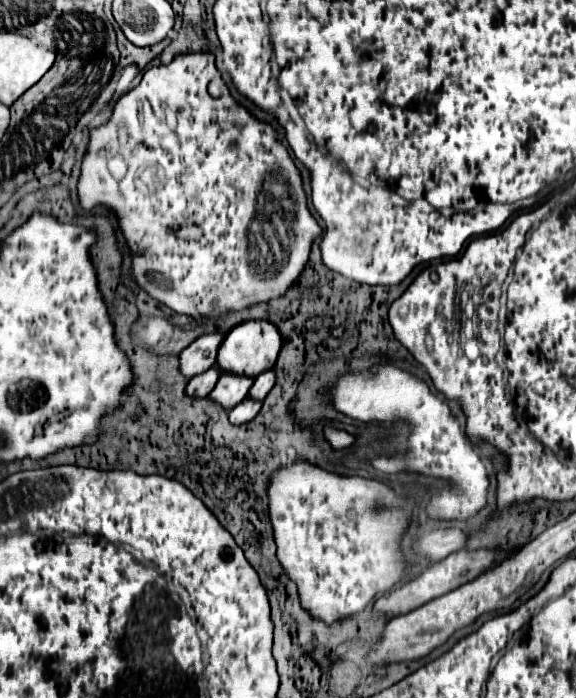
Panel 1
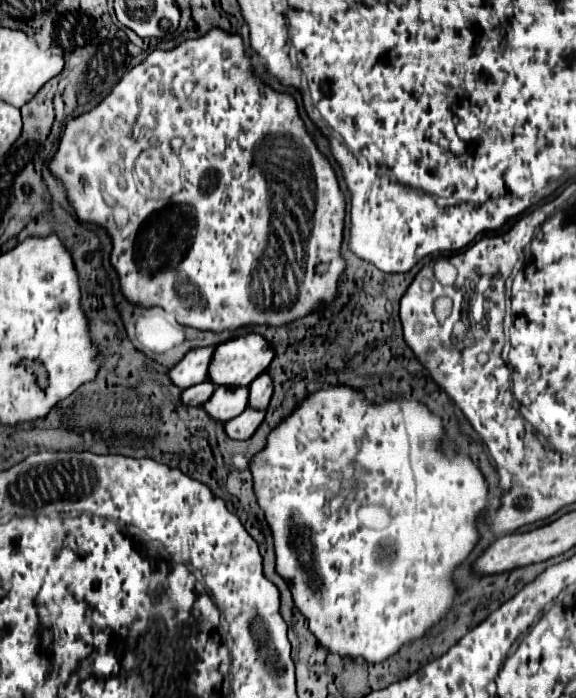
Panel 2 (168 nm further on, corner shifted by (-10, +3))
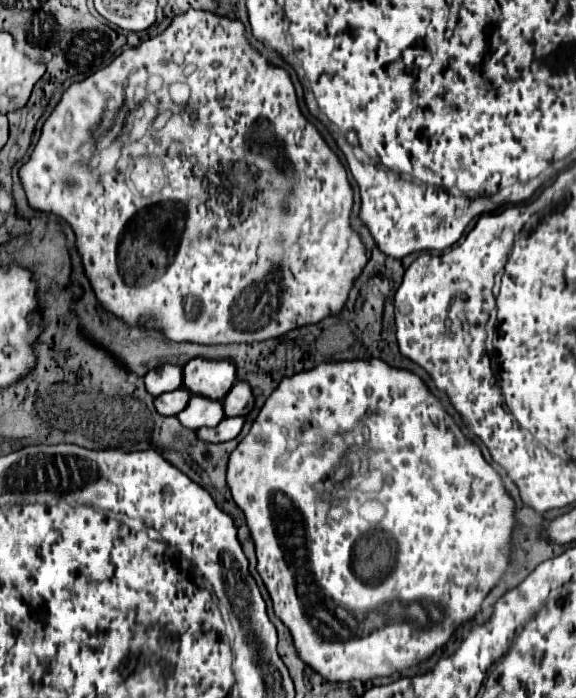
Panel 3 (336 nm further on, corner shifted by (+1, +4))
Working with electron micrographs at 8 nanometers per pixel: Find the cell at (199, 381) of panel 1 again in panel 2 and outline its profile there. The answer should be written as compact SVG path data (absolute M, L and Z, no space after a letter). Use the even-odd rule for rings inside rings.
M204 381L204 383L200 383L200 385L192 385L192 387L184 389L182 395L180 395L180 399L182 399L182 403L188 405L188 407L190 407L190 405L192 405L192 407L200 407L200 405L204 405L204 403L210 399L212 393L214 393L214 385L208 383L208 381Z

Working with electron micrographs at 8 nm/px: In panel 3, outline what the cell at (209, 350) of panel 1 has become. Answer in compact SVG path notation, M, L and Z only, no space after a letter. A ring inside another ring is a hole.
M161 364L145 374L145 388L153 396L173 392L181 384L183 384L183 368L177 364Z

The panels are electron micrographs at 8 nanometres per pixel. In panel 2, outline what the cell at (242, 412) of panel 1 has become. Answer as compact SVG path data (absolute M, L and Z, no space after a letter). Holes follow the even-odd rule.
M246 407L242 415L224 423L224 431L230 439L240 439L240 441L250 439L262 421L264 421L264 411Z

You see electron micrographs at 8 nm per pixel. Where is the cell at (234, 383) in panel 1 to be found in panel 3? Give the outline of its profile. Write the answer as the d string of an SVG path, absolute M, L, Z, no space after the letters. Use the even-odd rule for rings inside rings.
M191 396L187 408L181 410L177 418L183 426L193 430L199 430L201 426L217 426L225 418L223 402L205 396Z

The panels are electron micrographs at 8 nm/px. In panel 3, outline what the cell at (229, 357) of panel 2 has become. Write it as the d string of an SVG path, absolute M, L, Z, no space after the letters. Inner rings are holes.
M193 358L183 366L183 386L191 394L223 400L237 380L237 364L229 358L207 360Z

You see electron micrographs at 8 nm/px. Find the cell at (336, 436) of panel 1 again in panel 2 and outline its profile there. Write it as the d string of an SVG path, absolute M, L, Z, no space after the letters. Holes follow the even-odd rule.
M336 385L328 389L318 389L308 395L284 423L276 425L266 439L266 447L252 457L250 471L254 477L254 495L264 511L266 523L272 531L274 551L276 551L276 573L284 577L292 591L292 599L302 615L308 619L308 629L320 643L320 647L328 649L328 653L340 657L362 657L366 663L380 663L400 651L400 647L420 639L426 631L436 625L440 619L448 615L456 597L460 595L454 585L456 569L468 559L476 543L480 541L478 519L488 503L488 483L478 469L478 465L468 457L456 451L442 451L444 425L438 415L434 415L424 403L414 399L382 399L370 401L362 389L354 389L350 385Z

